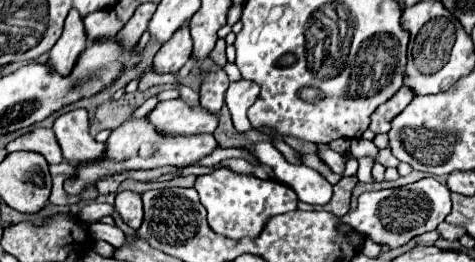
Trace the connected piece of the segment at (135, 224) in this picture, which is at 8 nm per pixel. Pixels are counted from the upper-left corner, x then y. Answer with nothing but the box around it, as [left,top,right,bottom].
[115,192,143,230]

